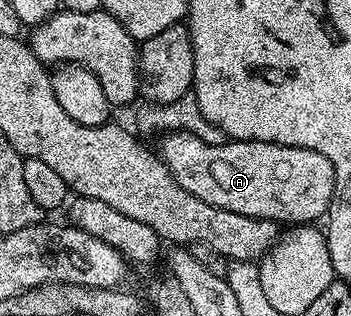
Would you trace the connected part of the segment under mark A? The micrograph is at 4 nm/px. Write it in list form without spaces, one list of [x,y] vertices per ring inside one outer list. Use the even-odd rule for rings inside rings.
[[[171,131],[162,139],[159,154],[174,179],[207,205],[243,213],[243,217],[269,219],[278,225],[313,225],[329,214],[335,169],[315,149],[263,141],[209,142],[186,131]]]

